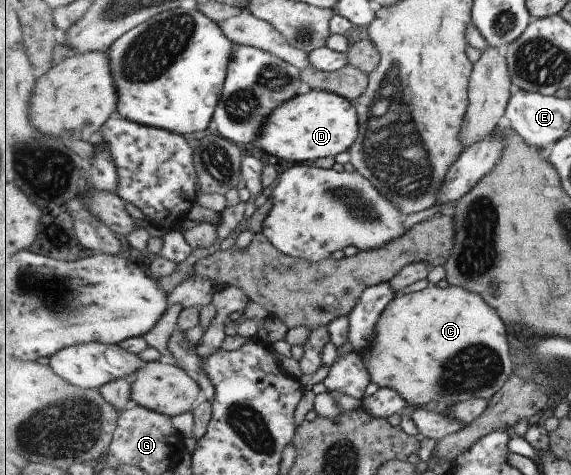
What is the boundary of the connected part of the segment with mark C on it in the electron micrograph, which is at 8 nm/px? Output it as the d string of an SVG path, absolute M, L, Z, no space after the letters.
M433 284L419 292L397 295L383 311L378 341L376 336L372 347L359 355L364 359L373 383L391 387L408 404L419 408L427 403L436 403L443 409L475 398L490 400L503 389L514 372L510 335L498 310L480 294L458 286L441 289Z

